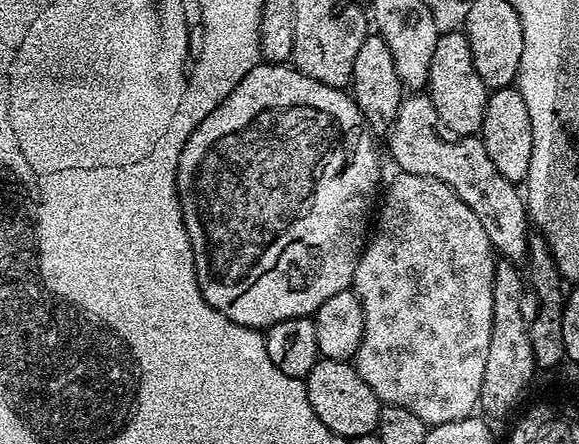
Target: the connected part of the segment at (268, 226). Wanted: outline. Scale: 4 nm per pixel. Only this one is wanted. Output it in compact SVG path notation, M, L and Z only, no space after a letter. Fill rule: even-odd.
M259 63L255 65L252 71L248 71L248 75L244 75L244 79L240 79L238 86L235 87L235 89L216 107L216 111L212 111L212 115L205 117L205 119L194 128L192 135L188 139L188 143L184 143L184 151L180 155L178 174L176 175L178 203L182 208L184 227L188 231L190 246L194 252L194 273L198 276L198 286L204 295L204 299L213 309L220 311L228 319L232 319L232 323L243 325L249 329L265 331L269 329L271 325L280 323L284 319L311 316L323 303L325 303L325 301L327 301L327 299L332 299L332 295L336 295L340 291L344 291L353 286L354 272L358 266L358 260L362 257L362 251L366 248L368 230L372 225L372 214L376 209L376 198L380 193L380 185L378 189L378 149L374 146L374 140L376 140L375 134L367 128L367 123L365 119L362 118L362 113L358 109L358 104L356 104L353 96L351 96L346 89L337 89L336 87L328 87L324 83L316 83L316 79L308 79L308 75L304 75L299 69L295 69L286 63Z

